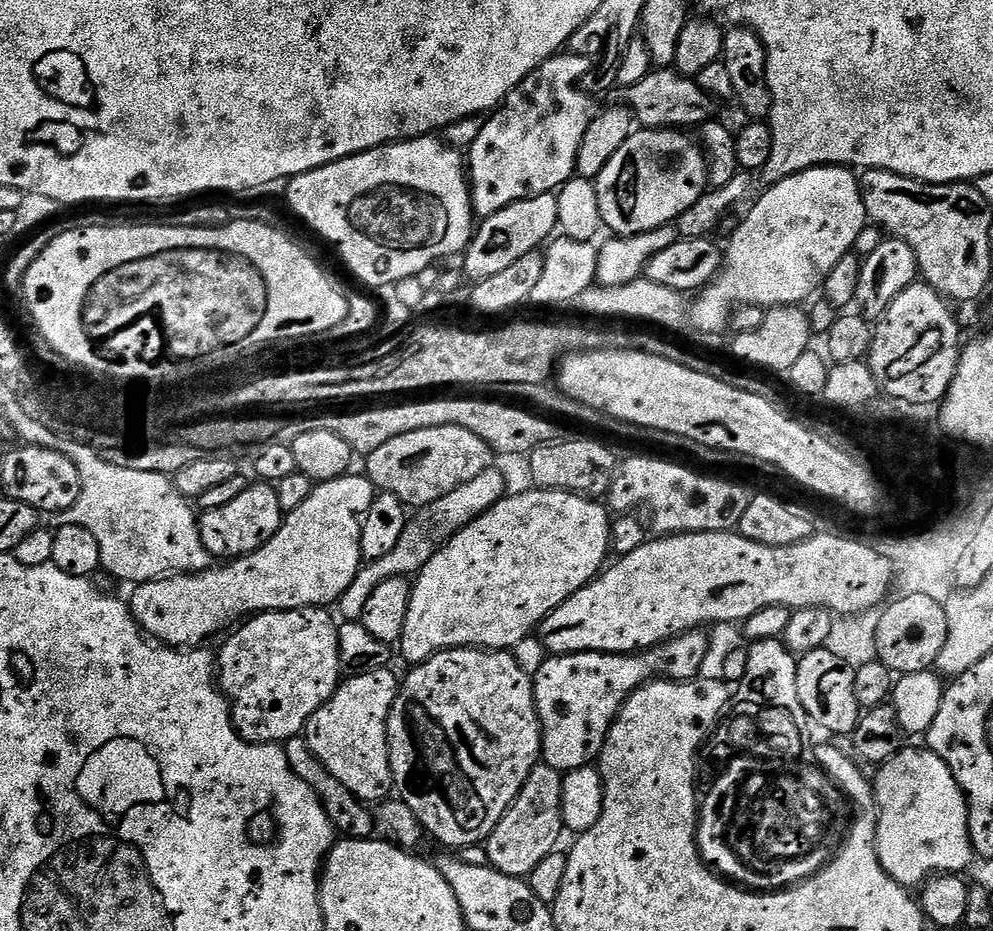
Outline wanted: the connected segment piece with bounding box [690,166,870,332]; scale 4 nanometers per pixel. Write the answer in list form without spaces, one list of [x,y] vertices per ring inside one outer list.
[[[821,166],[818,168],[808,168],[804,172],[794,174],[790,178],[785,180],[779,180],[776,184],[771,185],[767,189],[768,193],[749,210],[744,216],[744,221],[741,222],[737,228],[736,233],[732,236],[732,241],[729,242],[728,248],[726,244],[726,251],[724,252],[724,264],[726,267],[721,271],[720,275],[703,289],[695,297],[696,305],[691,305],[690,308],[690,320],[697,324],[704,332],[720,332],[729,327],[732,322],[733,313],[737,309],[743,307],[758,307],[765,310],[771,310],[774,308],[782,308],[785,306],[800,306],[805,302],[804,299],[807,296],[812,296],[815,292],[819,293],[823,289],[824,283],[828,280],[828,275],[832,270],[838,266],[838,262],[842,262],[844,256],[849,255],[854,249],[855,242],[862,234],[864,228],[866,228],[870,221],[868,219],[868,211],[864,205],[864,195],[860,192],[860,181],[857,173],[850,168],[841,168],[839,166]]]

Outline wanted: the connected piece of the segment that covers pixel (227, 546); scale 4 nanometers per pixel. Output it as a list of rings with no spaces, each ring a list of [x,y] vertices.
[[[256,482],[247,488],[234,502],[218,510],[207,510],[199,517],[200,537],[209,557],[228,556],[239,558],[257,552],[263,544],[270,542],[284,523],[285,512],[278,506],[275,487],[267,482]]]

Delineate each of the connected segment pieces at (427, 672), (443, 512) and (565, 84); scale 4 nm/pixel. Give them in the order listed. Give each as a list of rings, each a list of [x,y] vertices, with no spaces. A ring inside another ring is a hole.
[[[448,648],[444,652],[432,656],[425,664],[417,664],[411,669],[408,677],[403,677],[396,705],[392,708],[392,717],[388,719],[388,753],[392,763],[392,783],[399,799],[420,819],[425,833],[429,837],[441,840],[445,849],[459,850],[480,846],[492,835],[500,819],[508,813],[508,807],[515,802],[522,786],[530,778],[530,770],[542,756],[542,733],[540,731],[540,715],[536,709],[536,685],[533,677],[518,666],[515,655],[508,650],[485,650],[482,648]]]
[[[493,466],[487,468],[477,478],[464,483],[450,494],[444,495],[435,502],[429,504],[421,511],[422,520],[420,524],[416,521],[409,521],[406,530],[403,531],[402,540],[398,542],[394,550],[386,557],[365,563],[354,582],[347,588],[346,594],[337,603],[337,611],[340,610],[340,617],[347,623],[357,623],[363,619],[366,610],[366,603],[372,597],[375,590],[382,582],[386,582],[390,577],[407,577],[417,575],[424,568],[426,562],[430,560],[436,552],[437,547],[447,543],[465,528],[470,521],[474,521],[484,512],[487,512],[507,495],[507,488],[504,476]]]
[[[554,55],[538,66],[485,119],[478,142],[466,156],[477,217],[487,218],[514,202],[555,193],[576,176],[578,150],[594,119],[589,93],[582,87],[590,65],[585,56],[564,55]]]

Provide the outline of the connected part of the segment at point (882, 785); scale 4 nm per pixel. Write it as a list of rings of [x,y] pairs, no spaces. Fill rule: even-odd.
[[[908,746],[879,765],[877,772],[874,808],[880,811],[880,825],[874,850],[886,874],[912,890],[937,874],[967,873],[974,861],[972,818],[950,766],[927,746]]]

